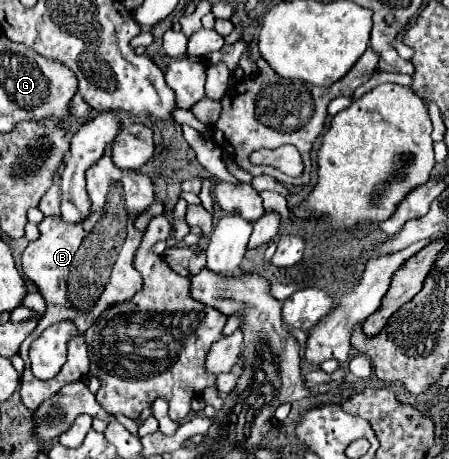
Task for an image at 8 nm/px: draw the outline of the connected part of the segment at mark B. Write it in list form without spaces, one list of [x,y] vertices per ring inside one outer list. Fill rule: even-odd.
[[[106,151],[100,161],[96,161],[86,171],[86,189],[92,201],[92,217],[80,225],[64,225],[60,217],[46,217],[38,225],[40,239],[30,243],[22,253],[24,277],[38,287],[46,301],[46,313],[38,321],[38,327],[20,345],[20,357],[26,363],[20,395],[22,403],[30,411],[38,409],[46,399],[54,397],[66,383],[72,383],[88,373],[90,357],[84,339],[86,329],[98,321],[104,309],[132,299],[134,293],[142,289],[142,277],[132,265],[134,249],[142,241],[142,233],[134,229],[134,219],[154,201],[152,179],[140,171],[116,167],[112,163],[110,151]],[[68,319],[74,321],[78,331],[78,335],[68,341],[68,359],[54,379],[40,381],[30,371],[30,345],[42,335],[44,329]]]

